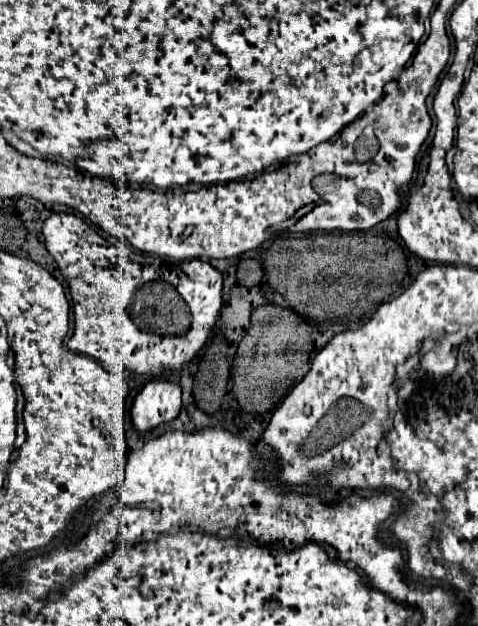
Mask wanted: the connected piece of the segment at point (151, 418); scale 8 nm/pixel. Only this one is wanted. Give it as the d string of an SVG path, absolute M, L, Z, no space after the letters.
M152 379L136 395L132 405L132 421L138 431L148 431L160 423L178 417L182 405L182 389L166 379Z

